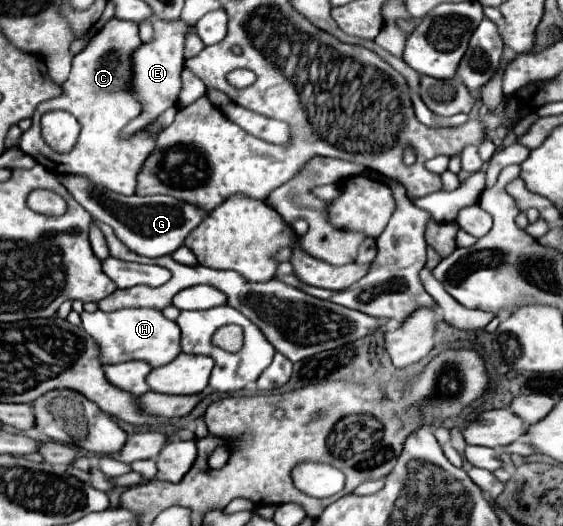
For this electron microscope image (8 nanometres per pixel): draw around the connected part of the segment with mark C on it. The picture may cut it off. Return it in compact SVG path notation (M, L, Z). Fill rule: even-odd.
M111 19L91 41L89 45L73 57L73 67L69 79L63 83L63 95L51 101L45 101L37 107L35 115L31 117L33 125L29 131L21 135L19 149L31 155L37 163L45 165L49 171L61 175L61 173L85 173L87 177L93 177L99 185L107 185L107 189L113 189L117 193L129 193L133 195L137 189L137 175L143 169L145 159L155 151L157 145L157 133L151 131L137 131L125 139L121 139L123 127L141 115L143 107L141 103L131 95L131 55L141 45L139 39L139 27L131 21ZM51 109L63 109L81 125L81 133L77 137L77 143L71 151L59 153L51 149L43 137L39 119L43 113Z

